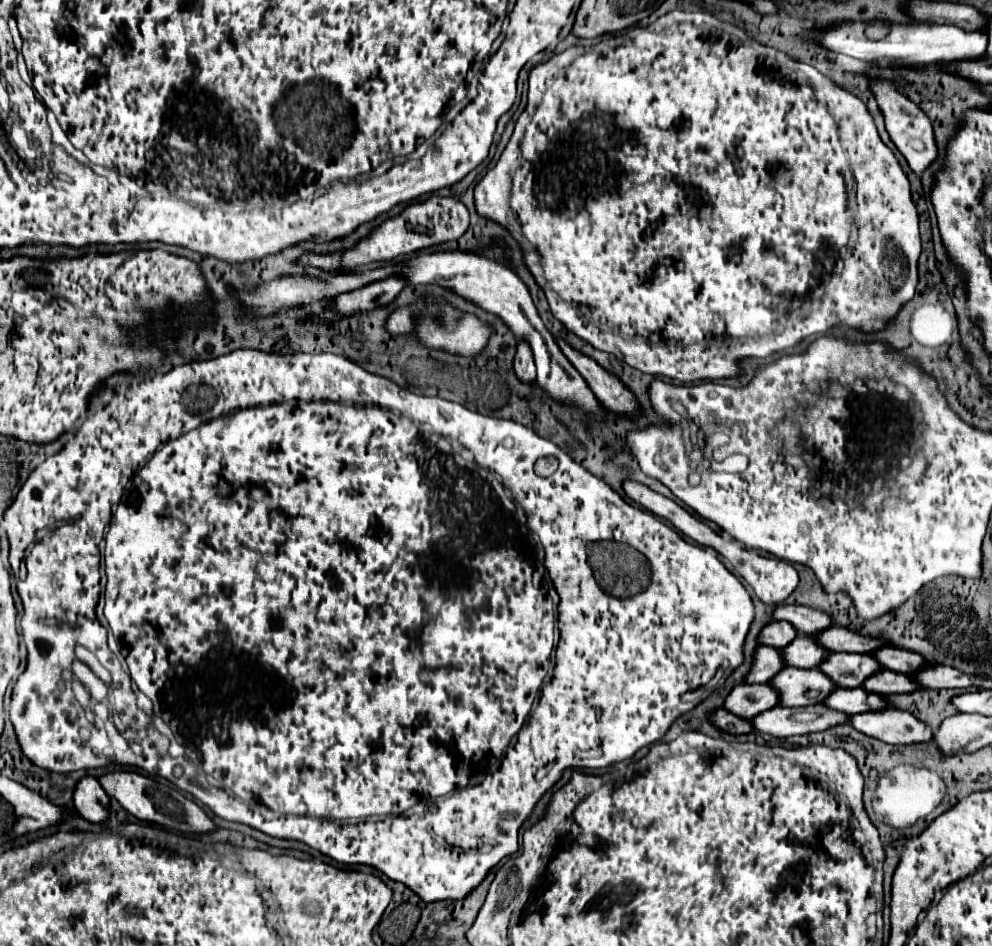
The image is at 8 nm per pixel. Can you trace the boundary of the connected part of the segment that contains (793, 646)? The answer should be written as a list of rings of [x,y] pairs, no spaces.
[[[797,633],[793,643],[789,643],[783,649],[785,663],[793,665],[793,667],[801,667],[801,669],[817,667],[817,663],[821,663],[821,659],[825,659],[825,655],[829,655],[829,651],[825,651],[825,647],[817,645],[817,641],[813,637],[803,635],[803,633]]]

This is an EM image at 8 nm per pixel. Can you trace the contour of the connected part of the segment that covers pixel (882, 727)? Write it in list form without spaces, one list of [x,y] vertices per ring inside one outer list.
[[[889,707],[875,713],[859,713],[851,717],[851,725],[875,739],[881,739],[891,745],[911,745],[911,743],[929,743],[933,731],[927,723],[919,721],[907,711]]]

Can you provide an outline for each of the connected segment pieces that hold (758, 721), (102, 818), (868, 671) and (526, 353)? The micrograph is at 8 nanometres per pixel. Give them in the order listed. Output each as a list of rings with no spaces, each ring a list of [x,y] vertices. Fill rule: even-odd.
[[[825,705],[809,707],[773,707],[753,719],[757,733],[769,733],[773,737],[791,737],[805,733],[819,733],[837,725],[849,723],[849,717],[839,711],[829,711]]]
[[[83,777],[73,797],[79,815],[91,823],[105,823],[109,819],[111,799],[95,777]]]
[[[831,653],[819,669],[829,675],[839,687],[861,687],[863,681],[881,671],[879,661],[873,655],[857,653]]]
[[[519,341],[519,347],[517,347],[515,375],[521,379],[521,383],[529,383],[529,385],[535,383],[535,363],[533,363],[531,349],[525,341]]]

